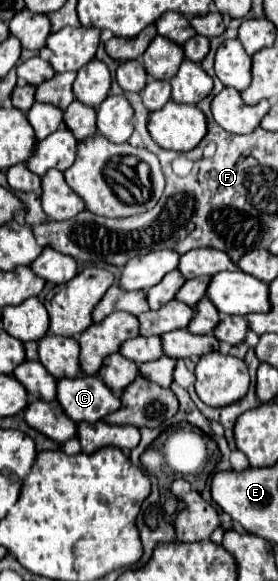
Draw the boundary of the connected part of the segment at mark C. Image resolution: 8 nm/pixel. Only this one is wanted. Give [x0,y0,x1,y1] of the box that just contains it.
[56,374,120,422]

